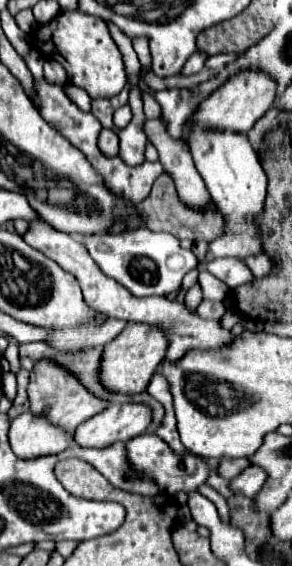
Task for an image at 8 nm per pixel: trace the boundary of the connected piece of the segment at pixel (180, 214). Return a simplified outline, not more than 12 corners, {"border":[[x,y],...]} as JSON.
{"border":[[168,173],[138,205],[150,231],[210,243],[224,233],[216,205],[182,205]]}

